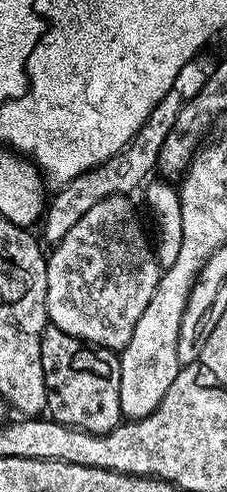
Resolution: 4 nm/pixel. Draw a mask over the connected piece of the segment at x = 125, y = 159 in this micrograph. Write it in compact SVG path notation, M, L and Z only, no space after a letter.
M192 61L185 64L185 68L181 68L181 72L177 72L177 80L173 80L173 88L169 88L169 92L165 92L165 96L159 101L157 108L153 108L149 112L145 124L141 124L139 131L132 136L129 144L125 144L125 148L121 148L121 152L109 156L109 160L105 160L85 172L81 172L81 176L69 180L64 186L58 187L54 191L55 194L50 195L41 219L41 227L43 226L41 238L44 243L59 242L65 236L65 232L69 232L69 228L73 228L73 224L77 224L77 220L81 220L81 216L85 216L85 212L89 212L89 208L93 208L93 204L101 204L101 200L105 200L109 196L134 195L134 190L139 185L140 189L156 173L161 156L161 144L165 144L165 136L169 136L169 128L173 128L173 120L177 120L183 105L193 96L197 96L197 92L201 92L201 88L205 88L207 83L206 77L195 78L196 68L196 63Z

